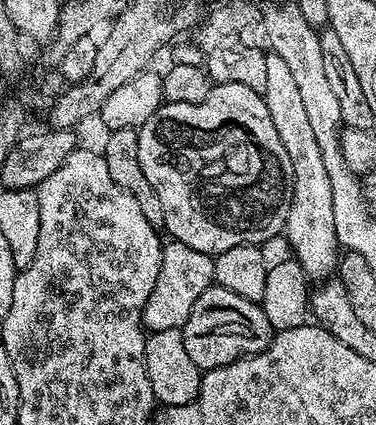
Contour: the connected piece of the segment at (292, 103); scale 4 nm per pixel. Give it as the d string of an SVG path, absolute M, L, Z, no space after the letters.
M276 54L267 55L268 86L265 90L268 114L272 114L272 122L276 126L276 134L280 134L280 142L284 142L284 151L288 153L288 159L292 161L292 202L288 210L284 237L290 243L293 259L297 260L306 275L310 278L326 278L338 267L340 259L340 245L336 236L335 219L332 212L332 187L329 182L328 173L324 168L323 155L320 154L319 143L316 142L315 132L307 117L307 110L303 107L303 99L300 98L299 86L296 86L292 69L288 62Z

